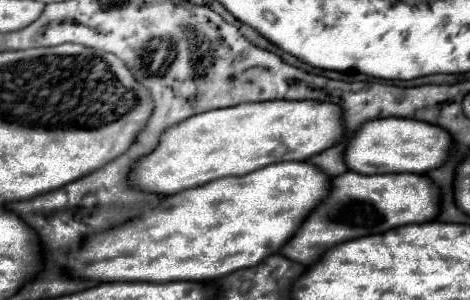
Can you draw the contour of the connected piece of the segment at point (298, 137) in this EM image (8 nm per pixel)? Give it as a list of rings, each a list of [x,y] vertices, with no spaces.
[[[314,100],[250,102],[194,114],[162,132],[160,144],[132,164],[128,184],[142,192],[172,196],[180,190],[224,176],[242,176],[268,164],[286,160],[302,162],[342,138],[340,120],[336,104]]]

